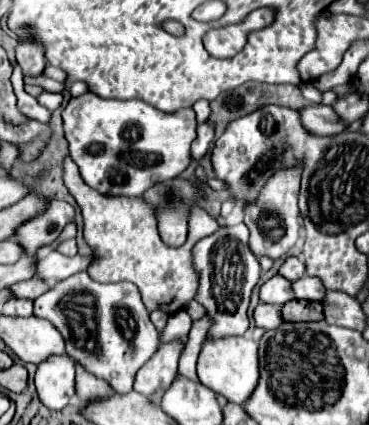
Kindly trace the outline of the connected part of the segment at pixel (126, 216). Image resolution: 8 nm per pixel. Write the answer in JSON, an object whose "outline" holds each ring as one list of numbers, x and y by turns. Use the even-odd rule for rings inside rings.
{"outline":[[69,157,63,159,63,183,77,201,85,221,83,235,87,245,93,249,93,261,87,267,91,279,99,283,129,281,137,285,147,311,155,311,167,305,169,315,185,307,195,297,199,275,193,267,193,247,199,239,219,231,219,223,209,217,203,207,193,205,189,209,187,243,175,249,161,241,157,229,157,211,151,203,147,203,147,199,111,199,99,195,95,189,83,183,77,165]]}

